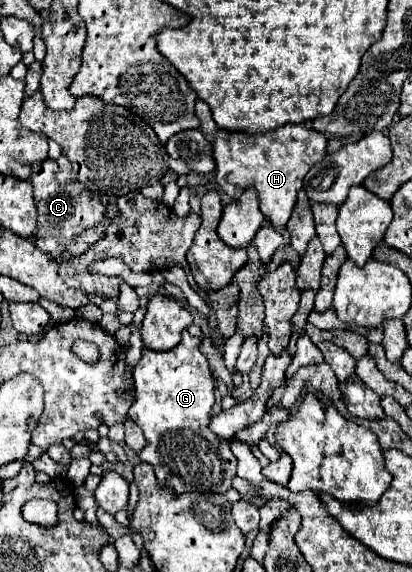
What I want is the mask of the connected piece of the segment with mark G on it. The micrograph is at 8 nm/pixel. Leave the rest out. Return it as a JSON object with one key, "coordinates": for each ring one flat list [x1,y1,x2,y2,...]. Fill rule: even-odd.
{"coordinates":[[184,330,180,344,172,350,156,352,142,348,142,358,134,368,134,404,128,410,128,418,144,430,146,446,138,452,138,456,140,460,154,466,156,478,160,482,168,482,178,494,196,490,226,494,226,490,232,486,232,478,236,476,236,456,232,454,228,442,216,438,208,428,210,408,214,406,214,382,208,360,198,350,198,344,200,340]]}

